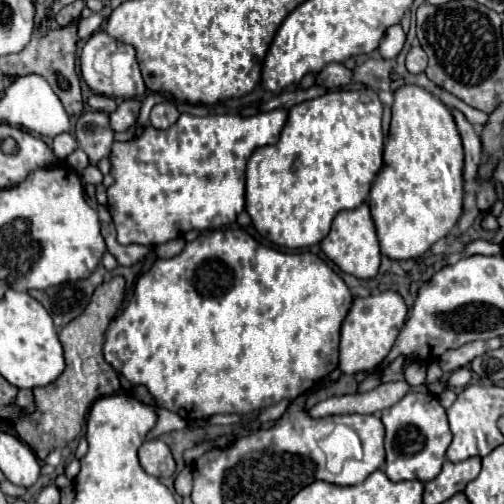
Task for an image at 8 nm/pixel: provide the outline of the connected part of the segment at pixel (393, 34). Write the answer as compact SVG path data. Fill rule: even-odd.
M395 24L385 32L385 36L379 44L379 54L383 58L395 58L403 50L403 44L405 44L405 32L399 24Z

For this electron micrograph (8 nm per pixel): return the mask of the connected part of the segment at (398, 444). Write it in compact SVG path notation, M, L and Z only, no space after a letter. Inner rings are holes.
M409 392L397 404L381 412L381 422L385 426L385 474L393 482L429 482L441 472L445 452L451 444L451 430L447 424L447 414L437 396L429 392Z

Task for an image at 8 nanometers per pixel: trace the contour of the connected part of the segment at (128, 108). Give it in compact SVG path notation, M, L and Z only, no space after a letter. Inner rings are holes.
M137 98L119 102L117 110L109 116L113 132L127 132L131 126L135 126L135 122L139 118L139 110L141 110L141 100L137 100Z

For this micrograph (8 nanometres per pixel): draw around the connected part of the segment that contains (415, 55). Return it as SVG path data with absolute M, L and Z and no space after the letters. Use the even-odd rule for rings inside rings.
M413 46L405 58L405 64L411 74L421 74L427 68L427 54L421 50L421 46Z

